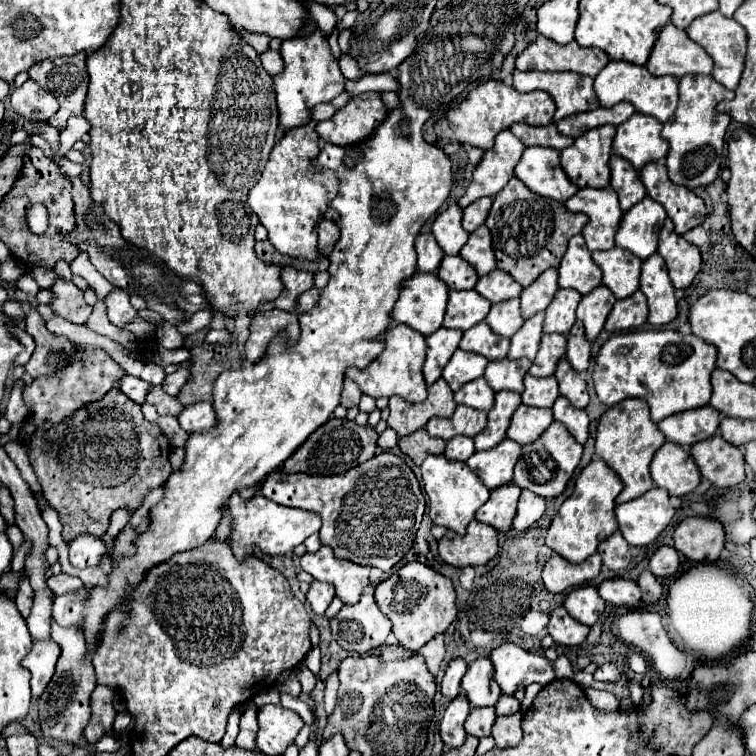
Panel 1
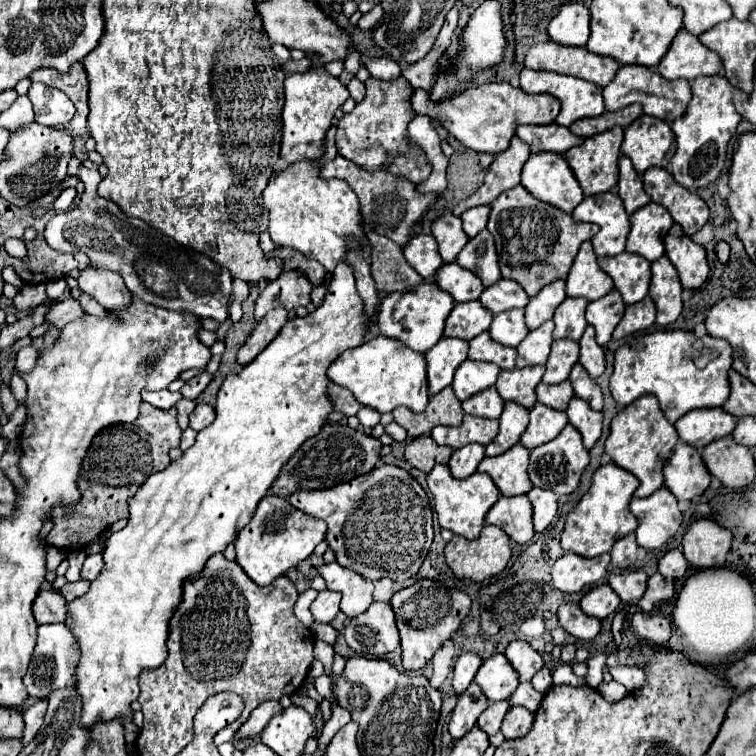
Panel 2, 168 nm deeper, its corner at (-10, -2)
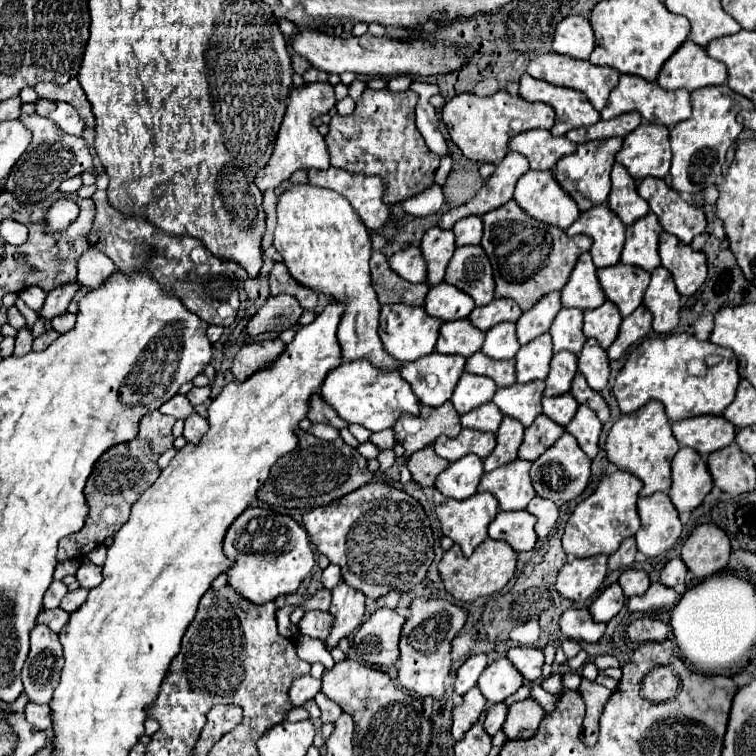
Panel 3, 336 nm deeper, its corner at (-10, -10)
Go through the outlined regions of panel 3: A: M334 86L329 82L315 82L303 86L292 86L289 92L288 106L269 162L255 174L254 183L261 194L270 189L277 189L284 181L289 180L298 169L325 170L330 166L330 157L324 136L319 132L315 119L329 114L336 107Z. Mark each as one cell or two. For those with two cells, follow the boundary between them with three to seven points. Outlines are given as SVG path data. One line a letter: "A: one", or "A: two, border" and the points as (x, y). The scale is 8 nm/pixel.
A: one

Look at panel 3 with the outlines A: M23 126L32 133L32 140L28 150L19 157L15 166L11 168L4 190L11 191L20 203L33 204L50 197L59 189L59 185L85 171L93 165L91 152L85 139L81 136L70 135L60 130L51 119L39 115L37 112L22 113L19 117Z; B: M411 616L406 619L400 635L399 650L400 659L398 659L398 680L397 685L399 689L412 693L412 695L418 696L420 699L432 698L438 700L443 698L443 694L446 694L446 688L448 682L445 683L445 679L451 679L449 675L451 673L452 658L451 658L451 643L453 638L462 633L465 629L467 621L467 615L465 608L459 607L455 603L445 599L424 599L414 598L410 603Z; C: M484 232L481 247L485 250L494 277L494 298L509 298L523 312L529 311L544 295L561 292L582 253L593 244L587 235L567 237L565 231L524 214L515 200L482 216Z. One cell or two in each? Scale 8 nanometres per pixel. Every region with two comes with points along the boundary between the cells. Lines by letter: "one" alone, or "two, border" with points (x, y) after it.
A: one
B: one
C: one

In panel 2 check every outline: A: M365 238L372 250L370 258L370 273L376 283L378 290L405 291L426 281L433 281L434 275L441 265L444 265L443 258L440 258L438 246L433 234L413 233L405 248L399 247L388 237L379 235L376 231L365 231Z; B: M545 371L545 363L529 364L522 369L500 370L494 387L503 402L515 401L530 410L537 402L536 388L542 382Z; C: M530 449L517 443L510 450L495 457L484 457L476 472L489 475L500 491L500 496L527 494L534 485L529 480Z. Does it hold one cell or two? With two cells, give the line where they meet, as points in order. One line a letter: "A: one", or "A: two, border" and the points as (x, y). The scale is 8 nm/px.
A: two, border (402, 248), (401, 250), (406, 262), (423, 280)
B: one
C: one

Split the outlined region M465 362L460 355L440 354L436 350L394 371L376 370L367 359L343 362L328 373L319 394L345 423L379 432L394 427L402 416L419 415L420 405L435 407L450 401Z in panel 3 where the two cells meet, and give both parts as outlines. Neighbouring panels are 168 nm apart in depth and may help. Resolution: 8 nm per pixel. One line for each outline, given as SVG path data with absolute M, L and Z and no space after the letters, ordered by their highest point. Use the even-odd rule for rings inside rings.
M436 350L402 364L400 378L411 386L420 405L435 407L451 400L464 372L465 358L440 354Z
M367 359L343 362L335 367L328 373L319 394L345 423L358 424L372 432L394 427L407 414L419 415L419 400L411 386L400 378L400 370L376 370Z

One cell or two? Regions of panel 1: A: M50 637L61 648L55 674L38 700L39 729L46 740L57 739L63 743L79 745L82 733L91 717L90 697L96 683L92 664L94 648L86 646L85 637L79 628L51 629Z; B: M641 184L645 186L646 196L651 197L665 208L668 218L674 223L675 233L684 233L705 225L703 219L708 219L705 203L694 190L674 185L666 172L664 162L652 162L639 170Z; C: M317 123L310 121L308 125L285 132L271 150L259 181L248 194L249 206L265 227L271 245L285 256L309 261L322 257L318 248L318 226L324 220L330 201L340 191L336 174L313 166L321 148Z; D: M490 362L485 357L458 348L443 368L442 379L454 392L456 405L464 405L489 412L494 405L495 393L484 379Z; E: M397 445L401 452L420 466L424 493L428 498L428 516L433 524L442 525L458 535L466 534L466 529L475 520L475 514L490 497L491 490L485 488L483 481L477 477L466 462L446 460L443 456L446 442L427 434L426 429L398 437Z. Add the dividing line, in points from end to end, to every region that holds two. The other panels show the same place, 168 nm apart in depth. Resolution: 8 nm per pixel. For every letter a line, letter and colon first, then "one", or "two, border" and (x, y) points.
A: one
B: one
C: one
D: two, border (483, 378), (470, 380), (454, 392)
E: two, border (442, 454), (430, 454), (420, 465)

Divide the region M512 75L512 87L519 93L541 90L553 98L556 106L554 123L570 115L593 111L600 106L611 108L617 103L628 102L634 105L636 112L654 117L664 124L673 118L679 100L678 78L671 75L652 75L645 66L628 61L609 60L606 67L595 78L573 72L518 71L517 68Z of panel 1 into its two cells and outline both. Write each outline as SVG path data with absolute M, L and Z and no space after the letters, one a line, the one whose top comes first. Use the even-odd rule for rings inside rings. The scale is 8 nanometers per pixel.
M609 60L606 67L597 74L594 91L602 107L611 108L617 103L628 102L634 105L636 112L654 117L661 124L673 118L679 100L678 78L652 75L645 66L620 60Z
M517 68L512 75L512 87L519 93L541 90L553 98L556 106L554 123L600 107L594 91L594 78L573 72L518 71Z

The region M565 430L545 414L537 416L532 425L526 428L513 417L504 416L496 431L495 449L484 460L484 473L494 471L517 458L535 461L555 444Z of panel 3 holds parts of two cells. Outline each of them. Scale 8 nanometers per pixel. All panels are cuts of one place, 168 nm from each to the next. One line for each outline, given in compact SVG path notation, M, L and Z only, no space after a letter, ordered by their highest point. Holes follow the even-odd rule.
M547 415L537 416L532 425L525 428L523 442L518 450L518 459L535 461L555 444L565 430L566 428L555 423Z
M504 416L496 431L495 449L484 460L484 473L494 471L518 458L519 446L523 442L525 427L513 419Z

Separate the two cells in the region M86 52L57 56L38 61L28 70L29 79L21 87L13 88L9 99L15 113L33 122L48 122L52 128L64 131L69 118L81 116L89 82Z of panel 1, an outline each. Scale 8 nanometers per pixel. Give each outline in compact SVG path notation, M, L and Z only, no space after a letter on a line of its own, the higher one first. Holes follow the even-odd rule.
M82 52L76 53L76 55L47 58L44 61L38 61L28 70L30 79L39 83L43 89L51 92L56 101L59 102L59 111L48 121L49 126L58 129L59 132L64 131L67 127L69 118L81 116L83 113L89 82L86 66L87 56L86 52Z
M30 78L21 87L13 88L8 96L15 113L36 123L48 122L60 109L51 92Z

